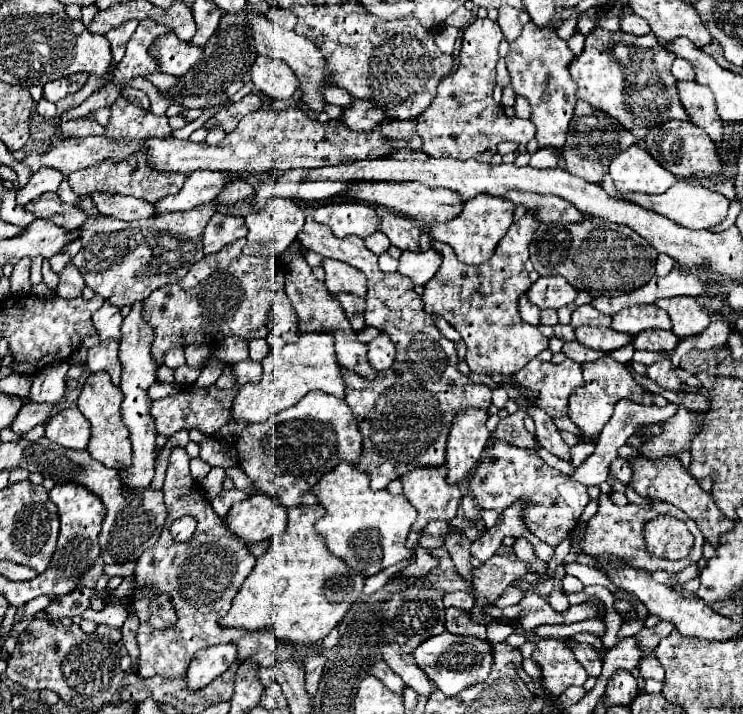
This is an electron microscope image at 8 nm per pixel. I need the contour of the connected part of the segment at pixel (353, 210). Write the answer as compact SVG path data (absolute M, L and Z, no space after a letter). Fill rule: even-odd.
M329 202L313 210L313 220L331 228L339 238L367 238L377 230L377 210L359 202Z

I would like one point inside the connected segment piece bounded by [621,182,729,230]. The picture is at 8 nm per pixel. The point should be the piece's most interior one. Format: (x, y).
(694, 207)

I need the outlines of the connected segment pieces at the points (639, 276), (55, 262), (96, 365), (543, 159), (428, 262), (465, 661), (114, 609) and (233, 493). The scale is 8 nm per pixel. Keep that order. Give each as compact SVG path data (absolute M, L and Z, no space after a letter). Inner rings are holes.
M599 218L577 222L577 224L563 224L563 222L539 224L535 238L531 240L529 252L531 252L533 268L541 276L555 276L555 274L563 276L563 278L567 278L569 284L575 284L577 290L587 290L593 296L603 296L603 294L619 296L619 294L627 294L627 292L641 288L643 284L647 284L653 278L655 262L659 256L659 252L655 252L655 248L651 248L651 244L647 244L647 240L643 240L631 228L611 224L609 220L599 220Z
M69 232L69 236L73 236L71 240L69 240L69 246L67 247L67 251L63 254L54 255L50 260L50 266L53 271L59 273L63 268L65 268L71 260L76 256L76 254L81 249L81 240L75 236L75 232ZM71 244L75 244L75 246L71 246Z
M113 338L93 346L87 354L87 370L89 372L105 370L105 372L109 372L111 382L115 386L119 386L119 382L121 382L121 364L119 364L117 352L119 352L119 342L113 340Z
M537 150L531 160L529 160L529 166L533 168L555 168L557 166L557 154L555 150Z
M433 248L427 252L403 252L399 258L397 272L411 278L415 286L425 286L439 270L439 264L441 264L441 254Z
M443 632L427 638L413 652L413 658L445 696L455 696L465 688L483 682L493 666L493 650L487 640L479 640L475 636L455 636L451 632Z
M105 606L103 610L87 610L85 620L93 620L95 624L107 624L109 628L121 628L127 620L127 612L123 606Z
M231 488L231 490L225 490L225 492L221 492L213 502L211 502L211 506L213 506L213 510L215 510L215 514L219 516L219 518L223 518L227 512L229 512L229 508L235 504L235 502L239 502L239 500L247 500L249 498L249 494L245 492L245 490L239 490L239 488Z

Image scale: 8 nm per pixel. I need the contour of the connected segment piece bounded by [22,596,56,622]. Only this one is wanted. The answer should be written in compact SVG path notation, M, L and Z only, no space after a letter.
M39 596L31 601L29 601L24 606L24 612L22 615L22 619L29 618L29 622L33 620L35 614L43 609L45 609L50 603L53 598L56 596Z

